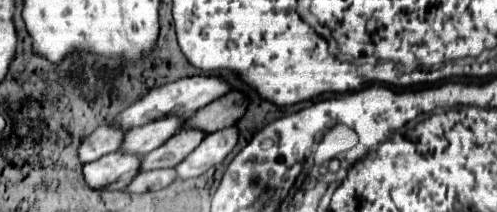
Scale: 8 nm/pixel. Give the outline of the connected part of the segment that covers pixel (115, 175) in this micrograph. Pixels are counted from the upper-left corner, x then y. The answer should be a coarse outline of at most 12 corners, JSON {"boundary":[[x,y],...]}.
{"boundary":[[116,150],[84,164],[96,190],[122,190],[140,156]]}

